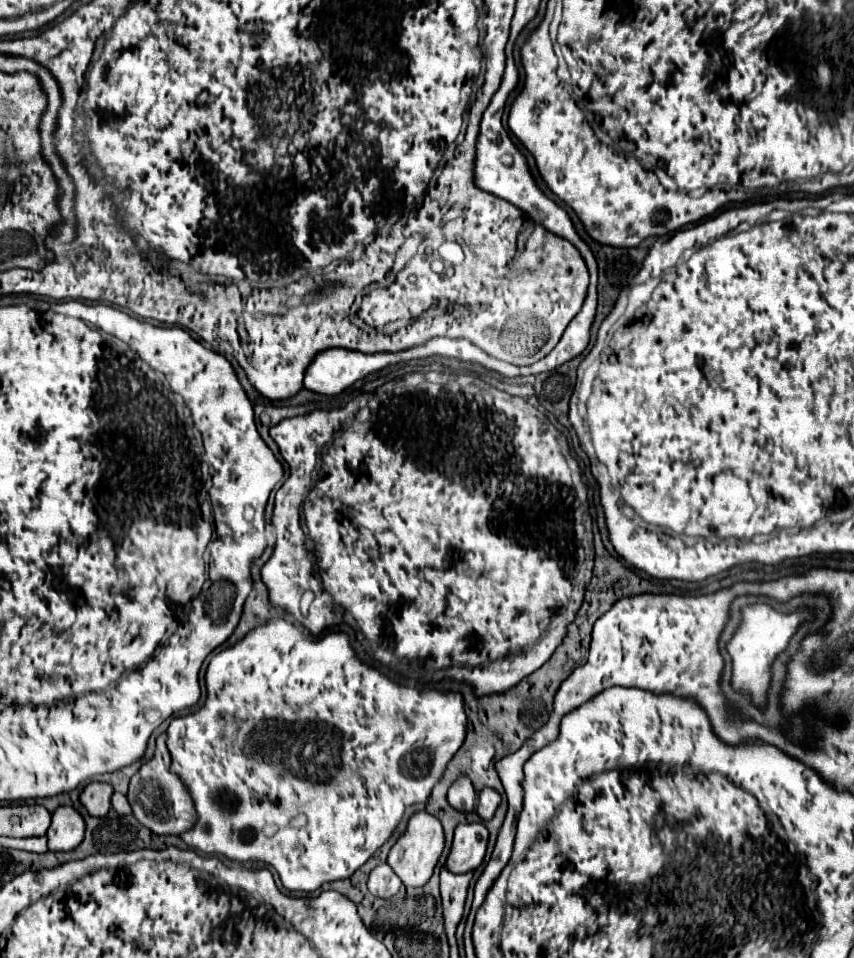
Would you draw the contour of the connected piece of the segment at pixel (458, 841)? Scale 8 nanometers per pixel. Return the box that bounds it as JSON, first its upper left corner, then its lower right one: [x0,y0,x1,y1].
[444,822,488,874]

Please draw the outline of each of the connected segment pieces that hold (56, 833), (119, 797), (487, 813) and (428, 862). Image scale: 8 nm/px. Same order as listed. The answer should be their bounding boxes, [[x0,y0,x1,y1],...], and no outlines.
[[46,806,84,850],[112,792,130,814],[476,788,500,820],[388,812,444,888]]

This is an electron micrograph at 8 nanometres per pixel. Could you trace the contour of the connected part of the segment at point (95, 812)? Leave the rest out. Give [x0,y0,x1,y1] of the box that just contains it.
[80,782,112,816]

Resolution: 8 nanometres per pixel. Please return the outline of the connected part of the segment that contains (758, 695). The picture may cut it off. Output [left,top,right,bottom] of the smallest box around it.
[728,604,810,706]

